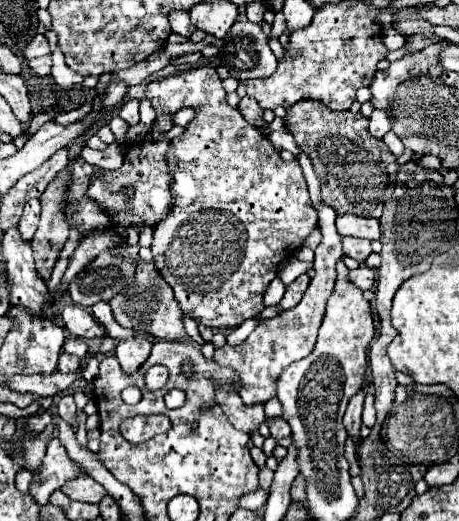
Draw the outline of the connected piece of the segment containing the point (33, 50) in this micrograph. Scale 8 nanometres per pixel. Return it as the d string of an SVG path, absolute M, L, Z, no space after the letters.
M36 34L36 37L20 51L20 55L24 59L34 59L34 57L42 57L42 55L48 55L50 53L50 45L46 41L46 37L43 34Z

